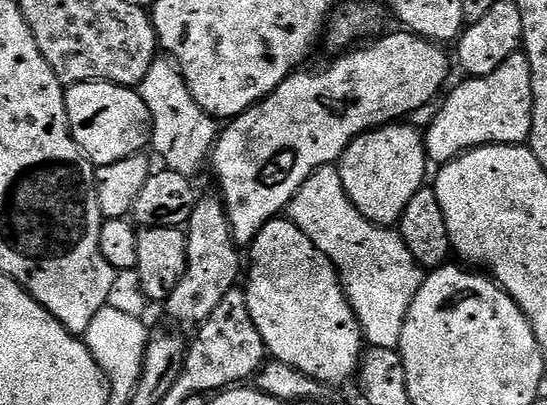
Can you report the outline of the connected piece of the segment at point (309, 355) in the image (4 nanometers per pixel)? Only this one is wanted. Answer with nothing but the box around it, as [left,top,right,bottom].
[245,219,365,387]

